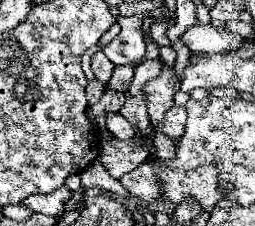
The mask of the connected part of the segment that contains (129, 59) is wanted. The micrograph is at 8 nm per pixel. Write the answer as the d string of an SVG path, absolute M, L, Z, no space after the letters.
M117 16L121 32L103 48L105 56L115 64L133 64L139 66L145 60L145 40L141 36L143 16Z

